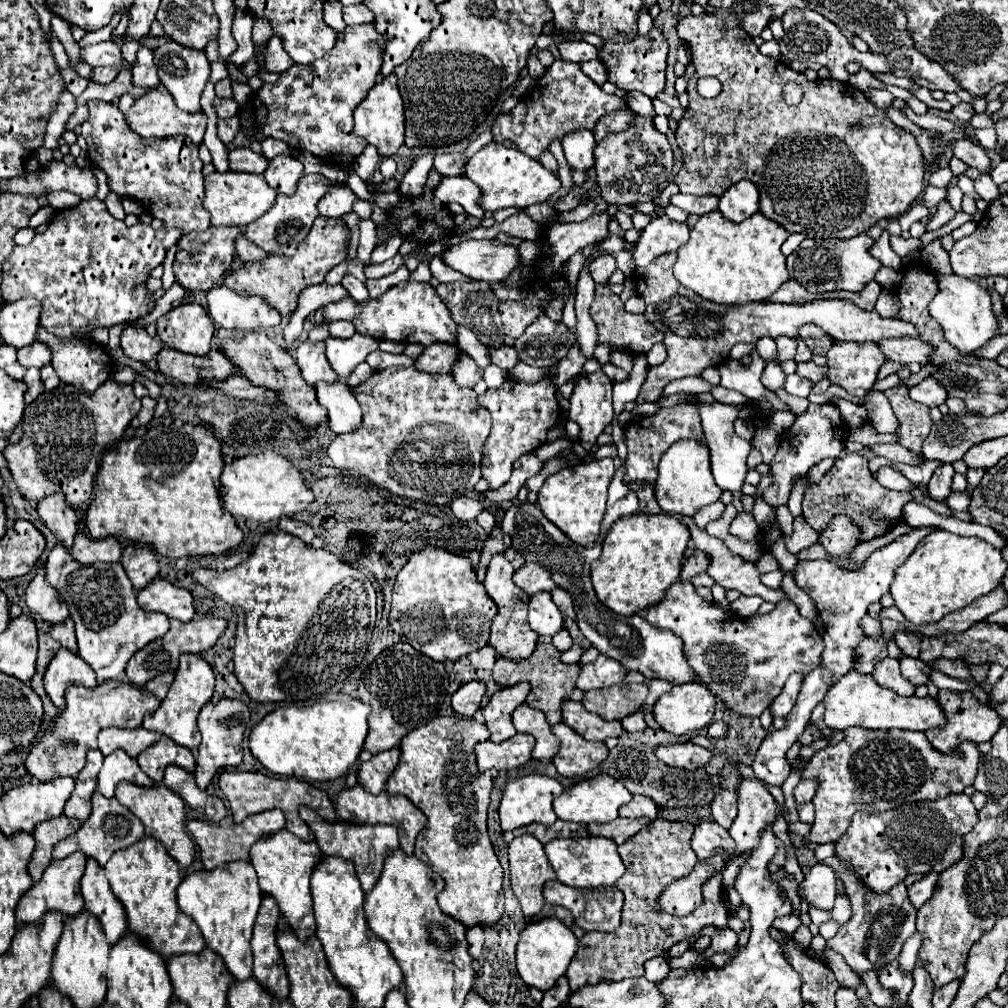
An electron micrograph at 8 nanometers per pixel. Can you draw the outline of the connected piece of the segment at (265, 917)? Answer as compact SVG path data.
M263 894L263 902L259 908L259 916L253 928L253 974L255 978L277 998L289 996L289 976L285 972L285 962L281 960L281 952L275 942L275 928L277 928L279 908L277 902Z

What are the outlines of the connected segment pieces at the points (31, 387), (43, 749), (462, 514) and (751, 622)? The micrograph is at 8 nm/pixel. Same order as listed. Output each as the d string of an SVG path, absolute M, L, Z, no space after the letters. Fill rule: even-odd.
M29 368L29 370L25 372L23 382L27 384L27 392L25 392L25 402L27 402L27 404L31 404L37 396L41 396L41 394L45 392L45 386L43 386L43 380L41 380L37 368Z
M103 682L95 688L69 686L65 692L65 708L59 710L51 728L43 732L37 744L31 748L25 766L39 782L49 782L57 776L77 778L85 766L85 756L89 750L97 748L97 734L107 726L119 728L137 728L143 722L143 716L153 712L159 706L159 698L153 696L147 688L131 686L131 682Z
M455 498L451 502L451 512L459 518L459 520L475 520L477 514L483 510L485 506L479 500L473 498Z
M679 580L659 604L643 612L643 618L647 618L653 628L677 634L685 644L685 656L691 668L701 676L701 684L709 686L731 710L745 716L761 716L781 694L785 680L793 672L807 676L821 662L823 638L815 626L799 614L793 602L779 602L763 616L741 618L733 610L705 602L689 580Z

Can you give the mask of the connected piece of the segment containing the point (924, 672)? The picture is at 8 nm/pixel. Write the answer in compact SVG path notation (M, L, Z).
M903 656L901 658L901 674L903 678L907 678L911 684L915 686L921 686L921 684L927 684L929 682L929 664L925 664L923 660L915 660L915 658L907 658Z

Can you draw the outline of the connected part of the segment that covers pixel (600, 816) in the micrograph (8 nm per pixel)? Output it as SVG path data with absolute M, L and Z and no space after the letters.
M599 774L595 778L585 778L569 788L563 790L561 796L555 798L553 810L557 818L567 820L567 822L579 822L579 824L591 824L591 822L611 822L617 818L617 810L623 804L631 802L629 790L613 776L609 774Z

